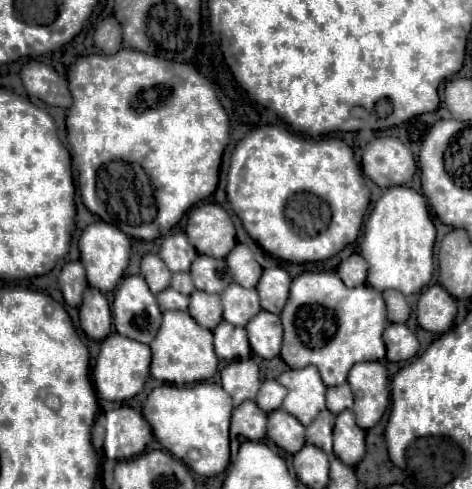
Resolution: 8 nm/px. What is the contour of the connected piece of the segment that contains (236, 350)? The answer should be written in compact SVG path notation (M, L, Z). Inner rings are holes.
M220 322L220 326L216 326L212 332L214 332L214 350L220 360L232 362L250 356L250 346L244 328Z

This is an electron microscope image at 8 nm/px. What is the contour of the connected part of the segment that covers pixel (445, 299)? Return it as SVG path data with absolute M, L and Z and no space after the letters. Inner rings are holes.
M432 284L422 290L416 308L416 318L424 330L444 334L450 330L454 316L456 316L456 300L440 284Z

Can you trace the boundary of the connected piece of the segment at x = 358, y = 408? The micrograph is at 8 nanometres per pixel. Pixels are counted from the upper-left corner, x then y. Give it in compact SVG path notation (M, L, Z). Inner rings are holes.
M358 362L348 374L348 382L354 392L356 424L362 430L374 428L388 408L390 392L386 368L380 362Z

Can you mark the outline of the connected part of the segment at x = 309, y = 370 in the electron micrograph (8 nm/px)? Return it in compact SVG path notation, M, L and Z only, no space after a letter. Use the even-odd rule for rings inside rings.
M314 366L286 370L278 376L278 382L288 390L282 408L294 418L300 418L304 426L308 426L308 422L312 422L312 418L316 418L316 414L326 408L326 386Z

